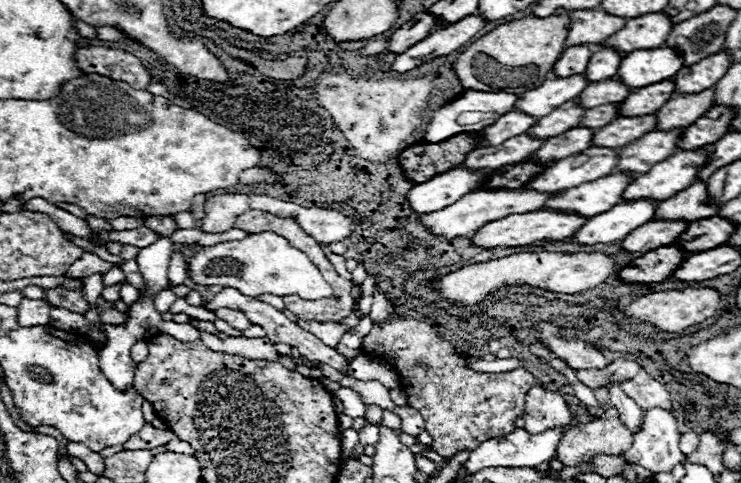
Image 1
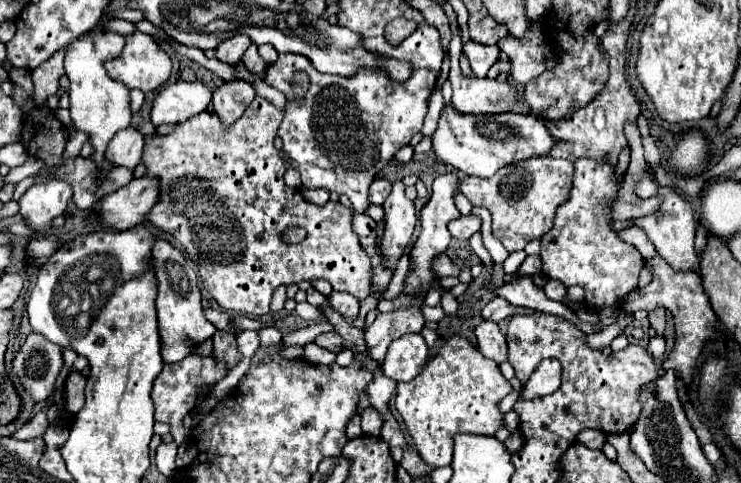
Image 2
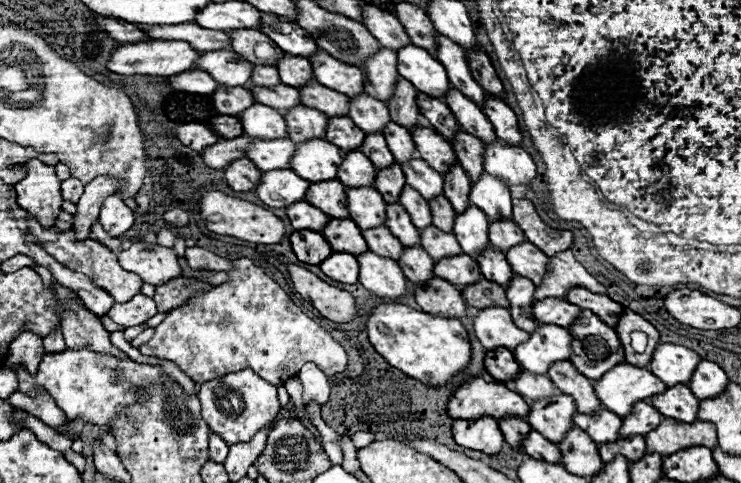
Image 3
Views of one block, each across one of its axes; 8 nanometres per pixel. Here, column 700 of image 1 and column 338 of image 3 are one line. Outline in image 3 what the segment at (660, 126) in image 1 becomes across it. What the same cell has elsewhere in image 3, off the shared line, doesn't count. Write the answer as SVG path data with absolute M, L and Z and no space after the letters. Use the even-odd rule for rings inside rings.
M316 80L300 86L298 92L300 92L300 102L308 108L316 108L330 118L348 116L348 96L346 94L328 90L326 86L320 86L320 82Z

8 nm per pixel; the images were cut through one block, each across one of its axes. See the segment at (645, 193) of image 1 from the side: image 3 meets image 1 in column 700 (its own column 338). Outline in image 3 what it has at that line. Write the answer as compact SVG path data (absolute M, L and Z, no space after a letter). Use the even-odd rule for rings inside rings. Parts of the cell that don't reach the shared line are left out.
M314 138L304 146L296 146L296 154L292 156L292 170L308 182L322 182L336 178L340 162L342 150L338 146L332 146L324 138Z

